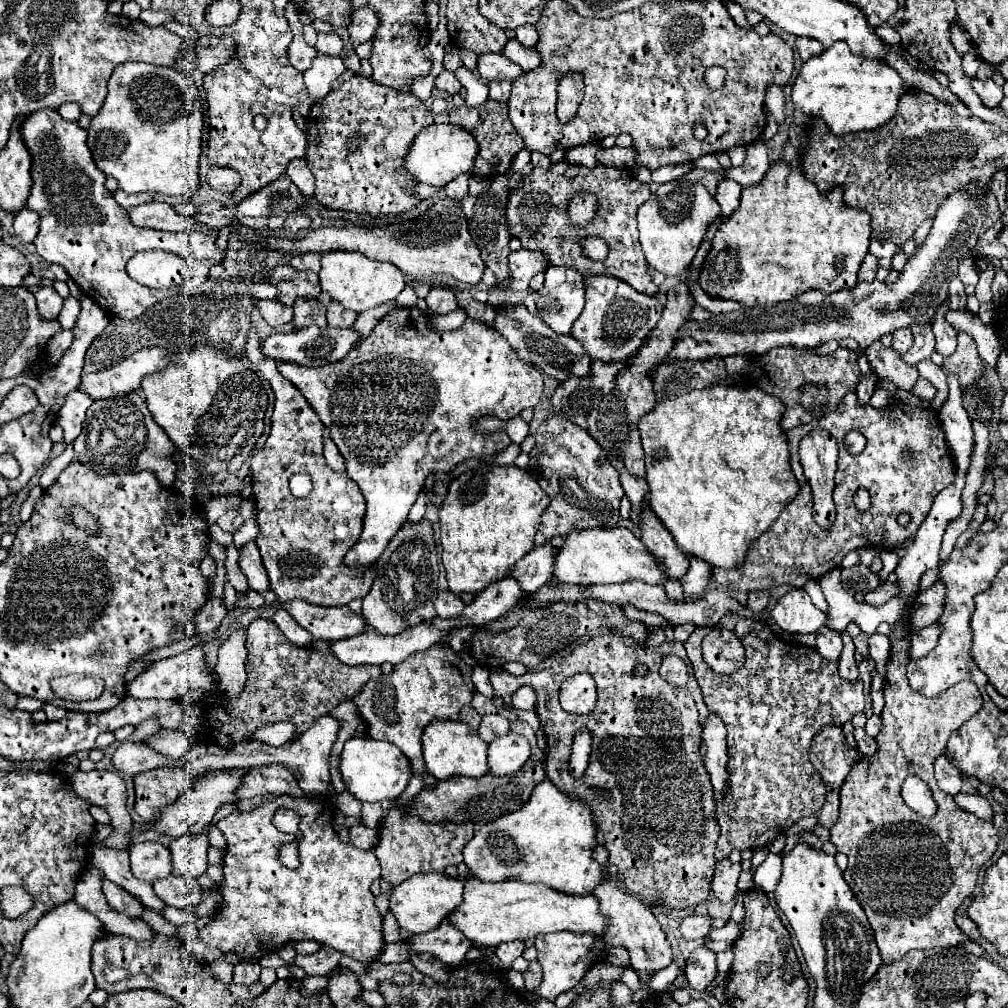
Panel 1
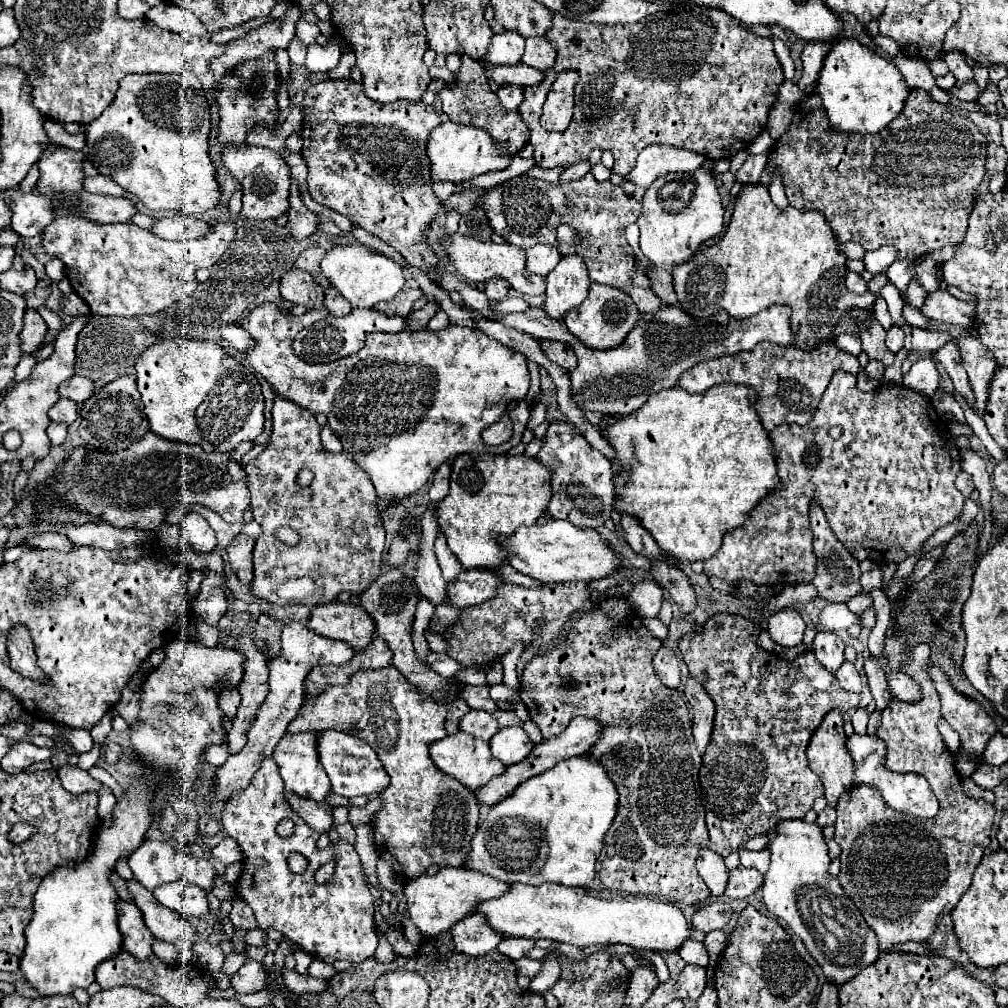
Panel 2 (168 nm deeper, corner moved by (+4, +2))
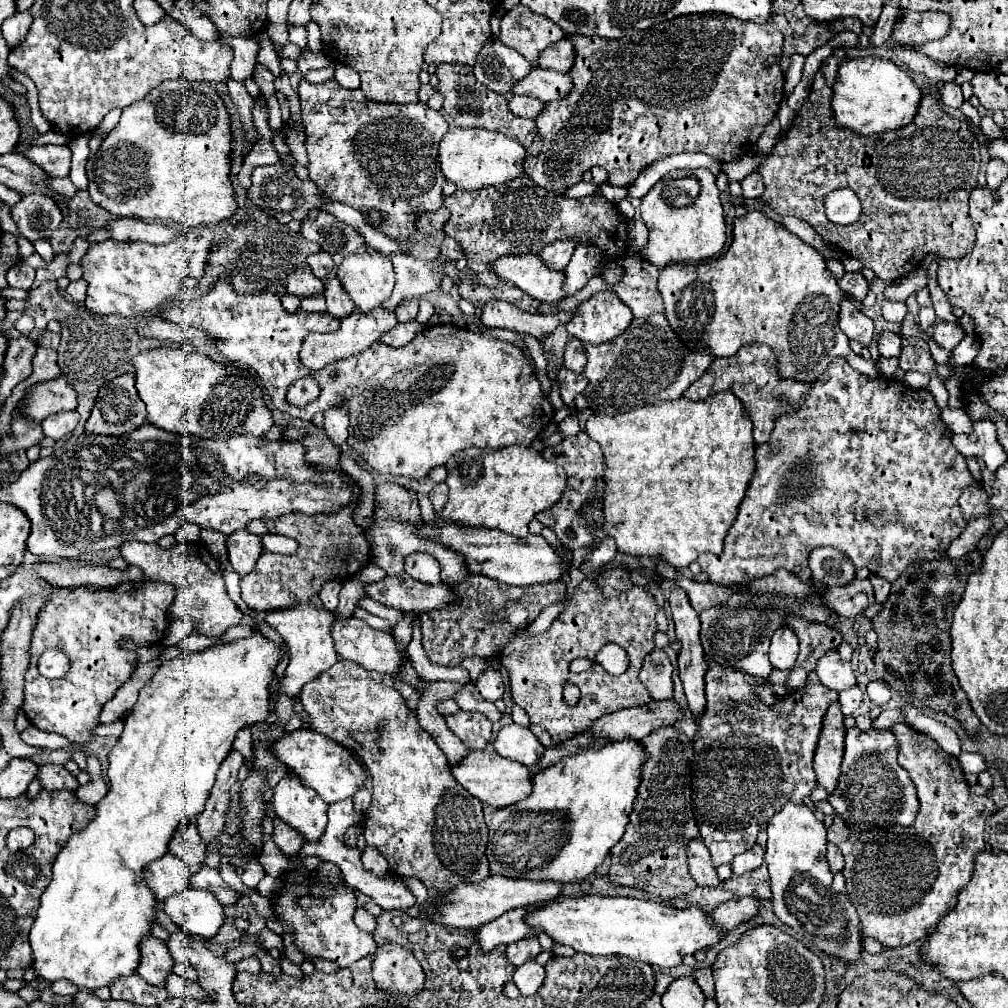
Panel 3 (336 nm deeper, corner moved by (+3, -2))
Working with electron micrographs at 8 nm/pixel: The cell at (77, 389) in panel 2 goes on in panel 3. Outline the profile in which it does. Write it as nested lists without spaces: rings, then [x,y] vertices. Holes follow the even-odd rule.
[[[64,376],[34,384],[26,390],[24,396],[24,414],[36,422],[42,422],[46,416],[62,412],[62,410],[76,410],[78,394],[70,388]]]

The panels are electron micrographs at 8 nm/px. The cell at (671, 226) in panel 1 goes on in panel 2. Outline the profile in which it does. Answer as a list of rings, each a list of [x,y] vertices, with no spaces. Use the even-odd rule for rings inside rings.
[[[705,160],[705,166],[699,166],[695,172],[675,174],[675,176],[659,176],[645,190],[645,196],[643,196],[643,202],[641,202],[643,210],[641,210],[641,216],[637,220],[637,224],[641,228],[639,250],[643,252],[643,256],[647,256],[651,260],[651,264],[663,266],[663,268],[673,268],[677,264],[683,264],[683,262],[691,260],[693,254],[707,240],[711,240],[711,238],[715,238],[723,232],[723,212],[725,210],[721,206],[721,198],[719,198],[719,192],[717,192],[713,168],[715,168],[715,162]]]

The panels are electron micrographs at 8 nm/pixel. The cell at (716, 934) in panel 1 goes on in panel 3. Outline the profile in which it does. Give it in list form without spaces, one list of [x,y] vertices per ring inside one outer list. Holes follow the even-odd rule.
[[[560,894],[556,896],[556,900],[544,902],[534,912],[526,914],[524,924],[546,932],[554,942],[572,946],[576,952],[584,952],[590,956],[628,956],[632,960],[640,960],[660,968],[678,966],[684,956],[712,948],[724,936],[724,932],[710,928],[708,916],[700,908],[678,910],[656,900],[602,894]]]

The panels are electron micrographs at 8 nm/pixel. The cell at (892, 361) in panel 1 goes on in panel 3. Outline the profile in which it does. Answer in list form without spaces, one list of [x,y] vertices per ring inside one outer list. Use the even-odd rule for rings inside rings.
[[[842,300],[842,304],[840,304],[840,330],[850,340],[856,340],[866,348],[874,342],[872,318],[864,316],[862,310],[852,300]]]

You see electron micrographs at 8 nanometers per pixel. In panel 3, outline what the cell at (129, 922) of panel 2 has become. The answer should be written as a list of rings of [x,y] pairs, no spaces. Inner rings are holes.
[[[146,936],[146,940],[142,940],[142,960],[136,972],[148,984],[164,986],[164,980],[172,966],[174,966],[174,960],[170,958],[166,944],[154,936]]]

